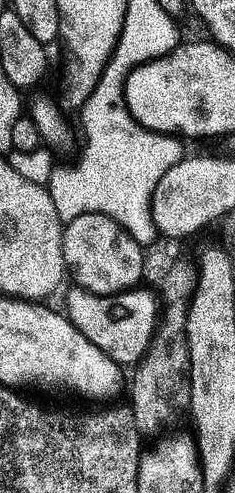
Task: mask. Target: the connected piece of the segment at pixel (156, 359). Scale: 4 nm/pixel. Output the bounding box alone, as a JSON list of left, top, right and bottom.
[130,261,197,436]

